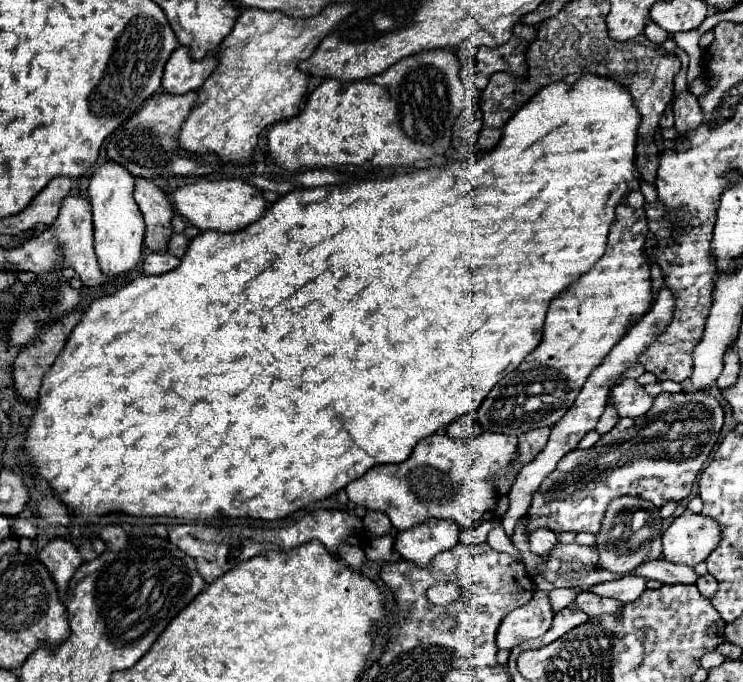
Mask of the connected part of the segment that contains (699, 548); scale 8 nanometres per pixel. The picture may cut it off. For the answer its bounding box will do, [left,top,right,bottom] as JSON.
[662,511,718,567]

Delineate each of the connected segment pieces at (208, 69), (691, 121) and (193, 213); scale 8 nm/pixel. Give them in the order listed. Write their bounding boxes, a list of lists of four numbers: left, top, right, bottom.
[[162,47,218,95],[672,91,702,135],[174,179,268,233]]

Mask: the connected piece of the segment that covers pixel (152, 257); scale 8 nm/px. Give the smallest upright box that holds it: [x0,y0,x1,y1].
[142,251,180,275]

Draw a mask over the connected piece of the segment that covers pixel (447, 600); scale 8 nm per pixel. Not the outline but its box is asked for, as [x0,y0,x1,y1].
[426,581,460,605]

